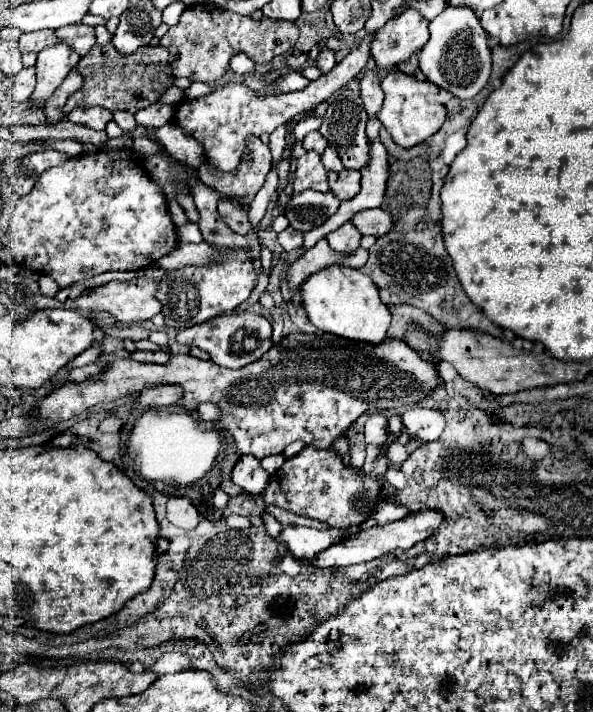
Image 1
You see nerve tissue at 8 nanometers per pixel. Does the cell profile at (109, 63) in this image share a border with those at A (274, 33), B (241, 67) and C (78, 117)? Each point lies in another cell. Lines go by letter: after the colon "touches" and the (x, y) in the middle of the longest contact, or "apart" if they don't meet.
A: touches (169, 59)
B: apart
C: touches (91, 106)

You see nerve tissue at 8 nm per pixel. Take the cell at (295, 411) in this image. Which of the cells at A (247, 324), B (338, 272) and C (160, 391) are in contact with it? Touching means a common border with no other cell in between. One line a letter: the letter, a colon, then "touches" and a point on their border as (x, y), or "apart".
A: touches (243, 365)
B: touches (351, 339)
C: touches (166, 383)

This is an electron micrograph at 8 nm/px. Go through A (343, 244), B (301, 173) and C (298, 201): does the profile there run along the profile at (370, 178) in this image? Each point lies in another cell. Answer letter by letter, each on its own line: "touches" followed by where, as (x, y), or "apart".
A: touches (337, 227)
B: apart
C: touches (326, 220)

